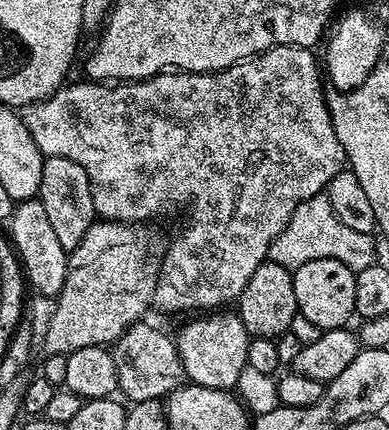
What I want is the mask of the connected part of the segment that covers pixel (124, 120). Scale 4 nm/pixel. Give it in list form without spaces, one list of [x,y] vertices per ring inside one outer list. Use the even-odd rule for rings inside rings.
[[[280,44],[274,48],[268,48],[265,52],[259,52],[256,56],[248,56],[246,60],[240,60],[238,64],[232,64],[230,68],[224,68],[218,72],[179,72],[176,70],[170,70],[167,72],[158,72],[156,76],[148,76],[145,80],[127,80],[124,82],[84,82],[85,84],[73,84],[70,83],[68,86],[62,86],[57,89],[53,95],[48,96],[46,100],[40,101],[36,104],[26,104],[24,108],[20,109],[19,115],[21,121],[27,126],[27,130],[31,130],[31,138],[35,138],[35,146],[39,146],[42,156],[55,158],[67,158],[72,162],[77,162],[79,166],[86,171],[87,178],[90,182],[91,198],[94,202],[94,210],[96,215],[103,220],[118,220],[124,224],[139,224],[142,222],[153,222],[156,216],[165,216],[168,212],[177,212],[180,208],[189,208],[189,221],[185,224],[185,229],[174,238],[169,244],[169,249],[166,250],[165,256],[160,257],[159,260],[159,271],[157,274],[157,285],[153,291],[153,304],[156,307],[161,307],[165,312],[193,312],[196,308],[209,308],[205,310],[221,310],[229,303],[240,301],[243,290],[247,286],[247,282],[251,278],[251,274],[255,274],[255,270],[259,270],[259,266],[269,255],[269,247],[271,242],[275,242],[275,238],[280,232],[285,229],[287,222],[291,222],[291,214],[295,214],[295,210],[303,202],[307,202],[307,198],[312,196],[322,195],[328,189],[331,178],[334,174],[334,169],[329,168],[329,144],[331,148],[331,137],[333,135],[333,127],[329,121],[329,108],[325,104],[325,93],[326,89],[321,88],[321,80],[323,84],[323,72],[319,67],[319,60],[313,57],[315,54],[313,48],[300,48],[297,44]]]

